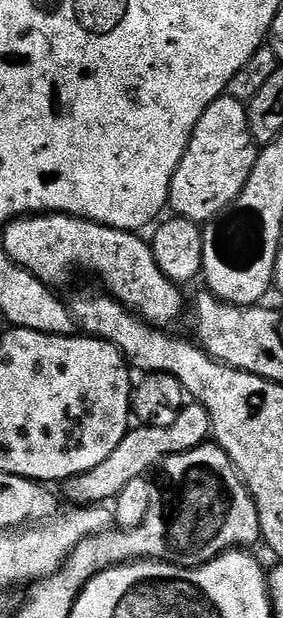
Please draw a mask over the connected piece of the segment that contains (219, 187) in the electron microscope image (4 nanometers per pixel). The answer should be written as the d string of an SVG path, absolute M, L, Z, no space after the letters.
M227 94L220 96L208 107L206 114L202 114L198 126L194 126L194 134L188 140L186 154L182 162L178 162L174 178L170 182L168 208L175 215L197 222L207 222L222 215L236 201L238 194L242 194L242 186L246 186L246 178L250 178L250 170L254 170L257 151L258 145L253 140L248 125L245 101L235 100L233 96Z

